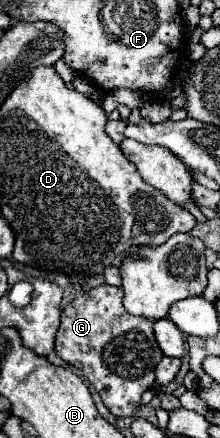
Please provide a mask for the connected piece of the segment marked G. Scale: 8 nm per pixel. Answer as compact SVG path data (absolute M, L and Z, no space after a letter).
M103 284L99 288L93 288L89 294L83 294L75 298L71 304L67 304L67 308L61 314L61 326L55 338L55 350L67 364L81 370L83 378L101 394L111 414L115 414L117 418L133 418L141 408L143 392L155 384L155 368L165 356L155 340L153 324L155 320L129 316L129 312L125 312L121 286Z

